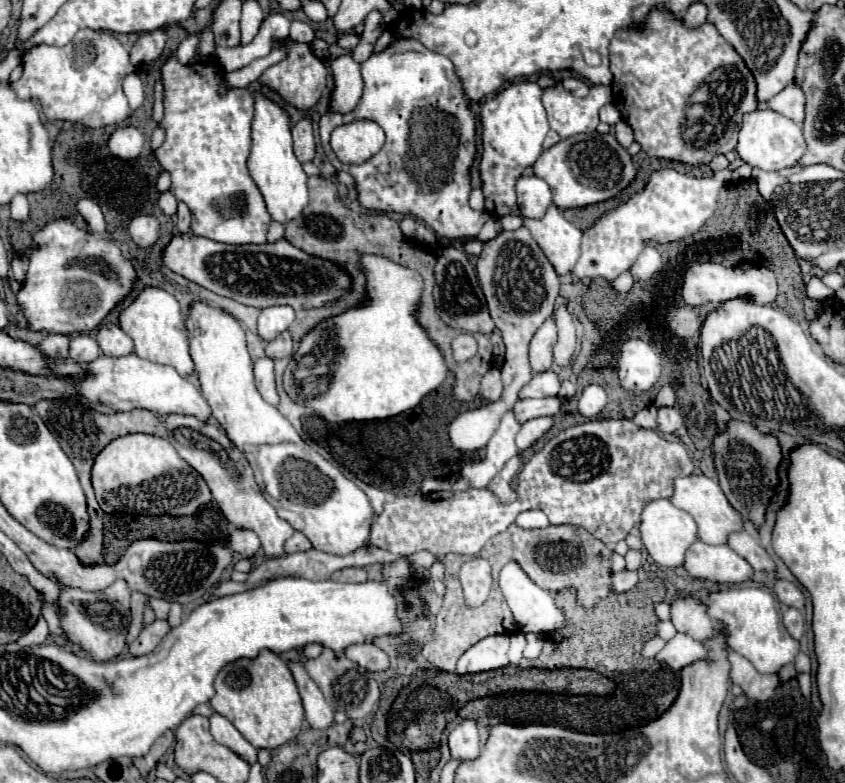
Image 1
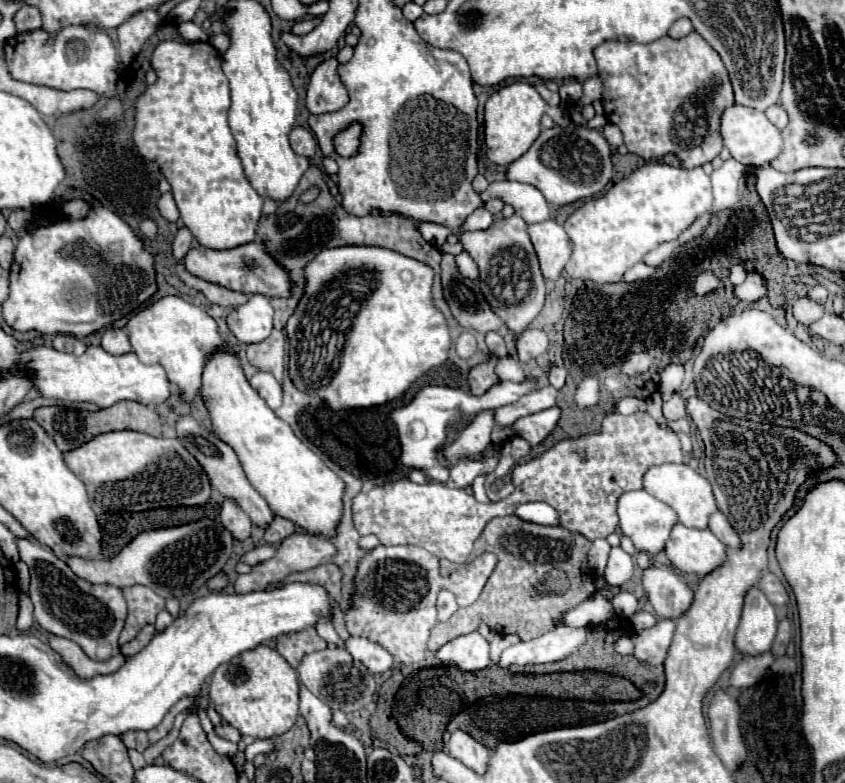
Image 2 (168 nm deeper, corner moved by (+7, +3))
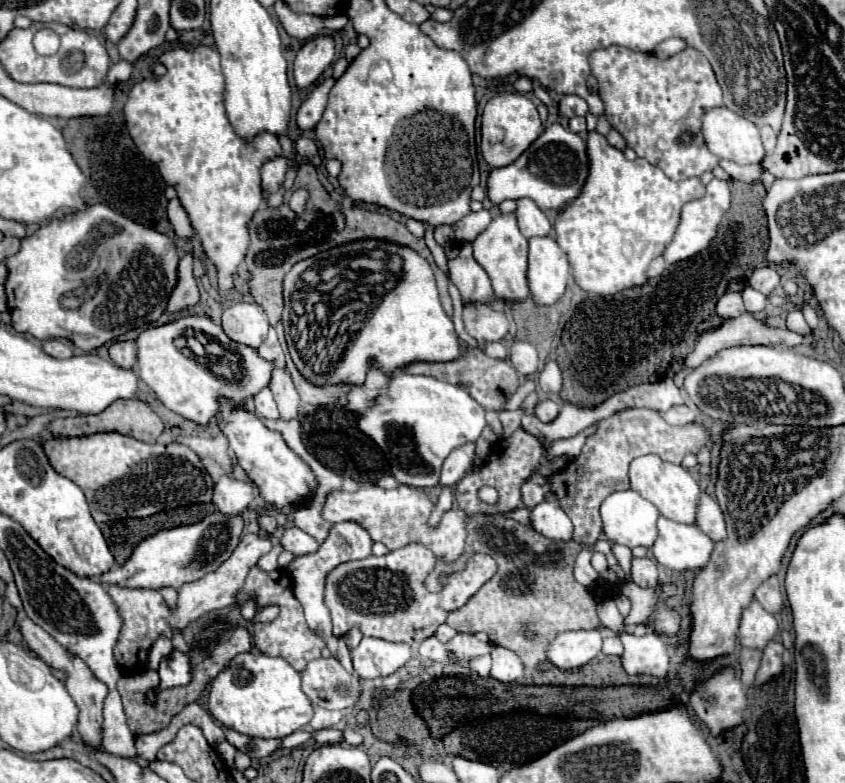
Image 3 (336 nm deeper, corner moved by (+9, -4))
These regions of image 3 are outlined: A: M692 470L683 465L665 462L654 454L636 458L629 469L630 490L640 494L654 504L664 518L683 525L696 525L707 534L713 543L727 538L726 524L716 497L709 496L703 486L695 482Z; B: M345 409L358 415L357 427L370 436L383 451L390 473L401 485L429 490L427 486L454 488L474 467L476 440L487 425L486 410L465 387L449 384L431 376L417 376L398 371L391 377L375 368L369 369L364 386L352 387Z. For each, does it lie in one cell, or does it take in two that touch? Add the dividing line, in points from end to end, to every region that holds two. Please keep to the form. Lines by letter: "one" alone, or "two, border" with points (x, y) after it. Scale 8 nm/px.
A: two, border (703, 490), (696, 509), (696, 524)
B: two, border (475, 442), (463, 442), (444, 458), (439, 472), (439, 487)

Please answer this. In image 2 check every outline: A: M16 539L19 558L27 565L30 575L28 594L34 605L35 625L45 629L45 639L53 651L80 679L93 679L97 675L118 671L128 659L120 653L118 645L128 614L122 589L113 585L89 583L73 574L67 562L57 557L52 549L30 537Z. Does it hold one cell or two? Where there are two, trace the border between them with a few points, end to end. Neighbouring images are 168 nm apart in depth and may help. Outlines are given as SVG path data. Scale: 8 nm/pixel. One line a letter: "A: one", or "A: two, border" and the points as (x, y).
A: two, border (47, 634), (53, 633), (70, 638), (88, 656), (95, 660), (106, 660), (119, 652)

